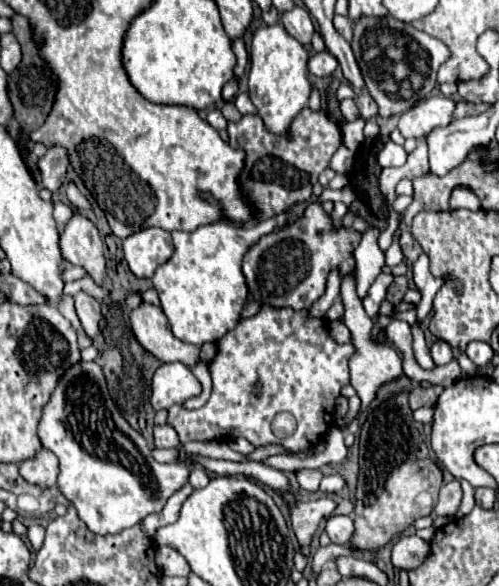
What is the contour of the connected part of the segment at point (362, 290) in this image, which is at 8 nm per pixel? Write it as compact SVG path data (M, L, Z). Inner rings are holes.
M368 224L368 230L362 234L360 243L354 250L356 288L360 298L366 296L370 284L386 266L384 250L378 246L378 236L380 236L380 228Z

